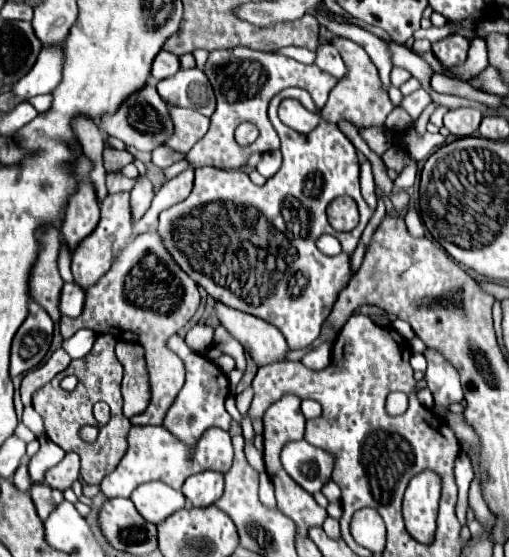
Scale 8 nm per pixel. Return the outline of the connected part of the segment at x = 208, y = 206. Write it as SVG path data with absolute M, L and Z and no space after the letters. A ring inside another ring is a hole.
M299 87L283 89L271 99L269 119L281 139L283 153L283 167L277 171L277 175L267 179L263 187L257 187L241 169L195 169L195 185L191 195L185 201L159 213L157 233L163 237L163 243L167 245L167 251L171 253L175 263L199 287L203 287L207 295L233 309L251 313L275 325L287 339L289 349L305 349L319 337L321 325L329 317L339 293L345 289L351 277L351 253L359 245L363 229L373 217L373 209L365 203L359 191L359 161L353 143L339 131L337 125L327 121L321 121L321 125L311 133L297 133L295 129L289 129L277 117L277 107L283 99L297 99L307 111L315 111L311 95ZM339 195L353 197L361 213L359 225L347 233L335 231L325 215L327 205ZM323 233L329 233L339 239L343 247L339 255L327 257L315 247L315 241Z

